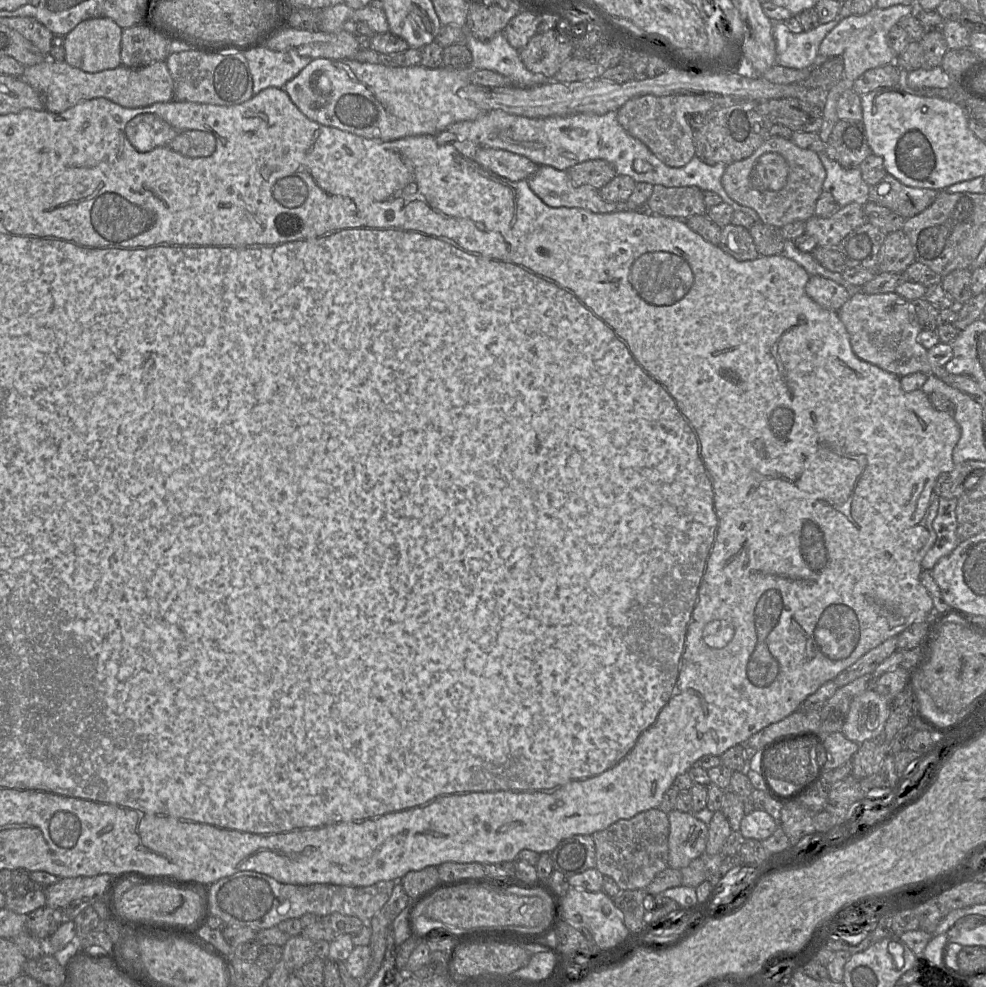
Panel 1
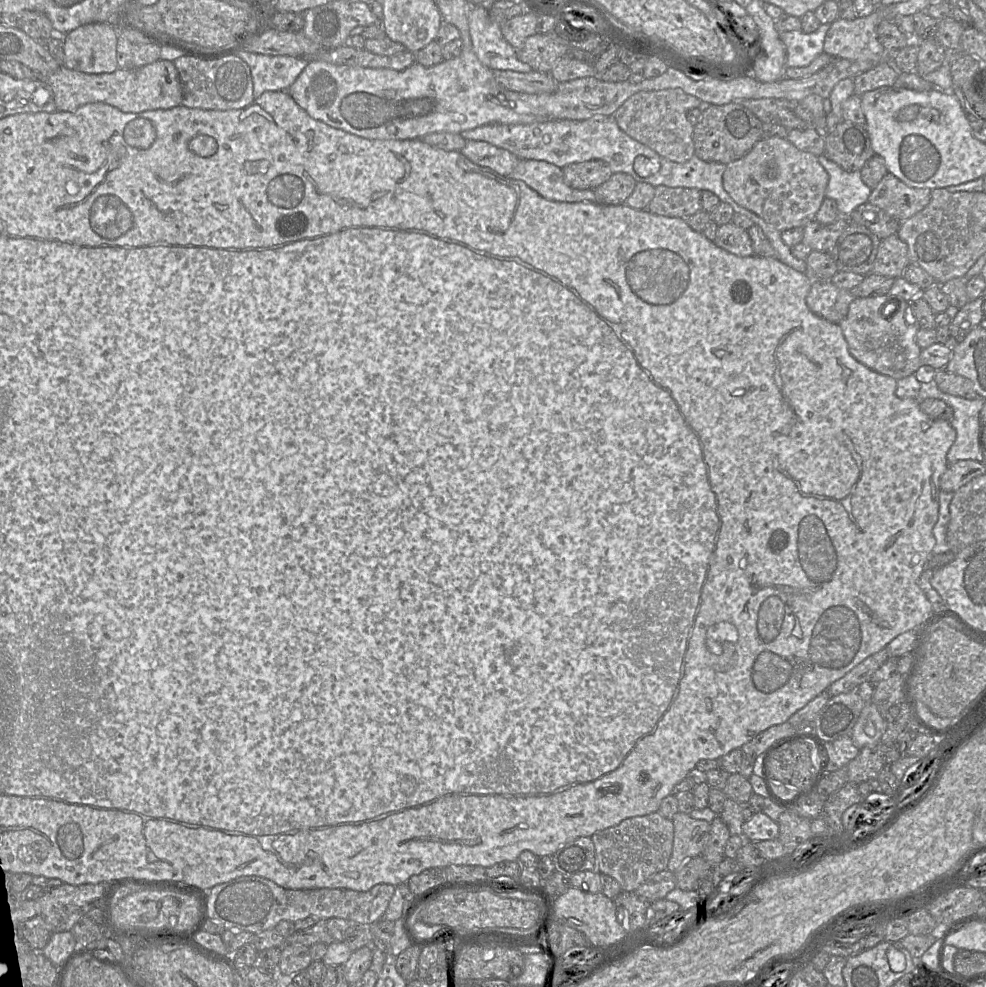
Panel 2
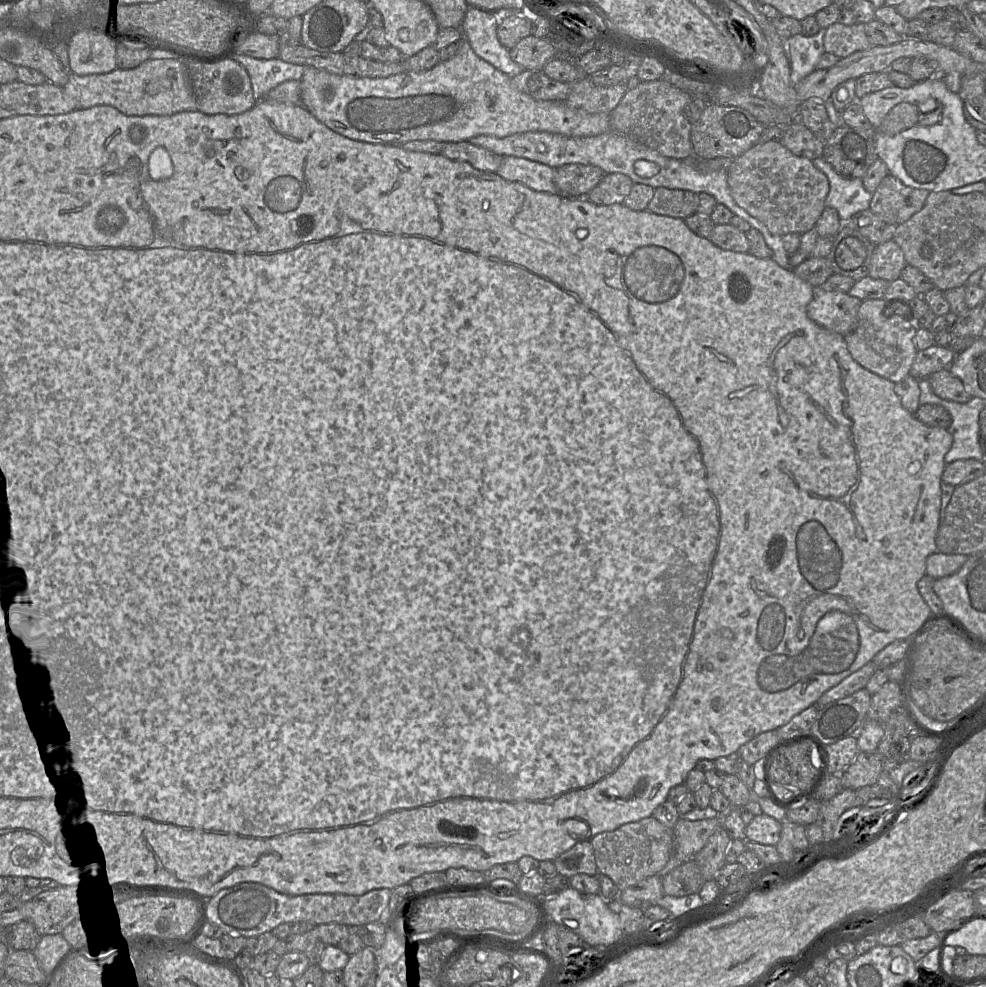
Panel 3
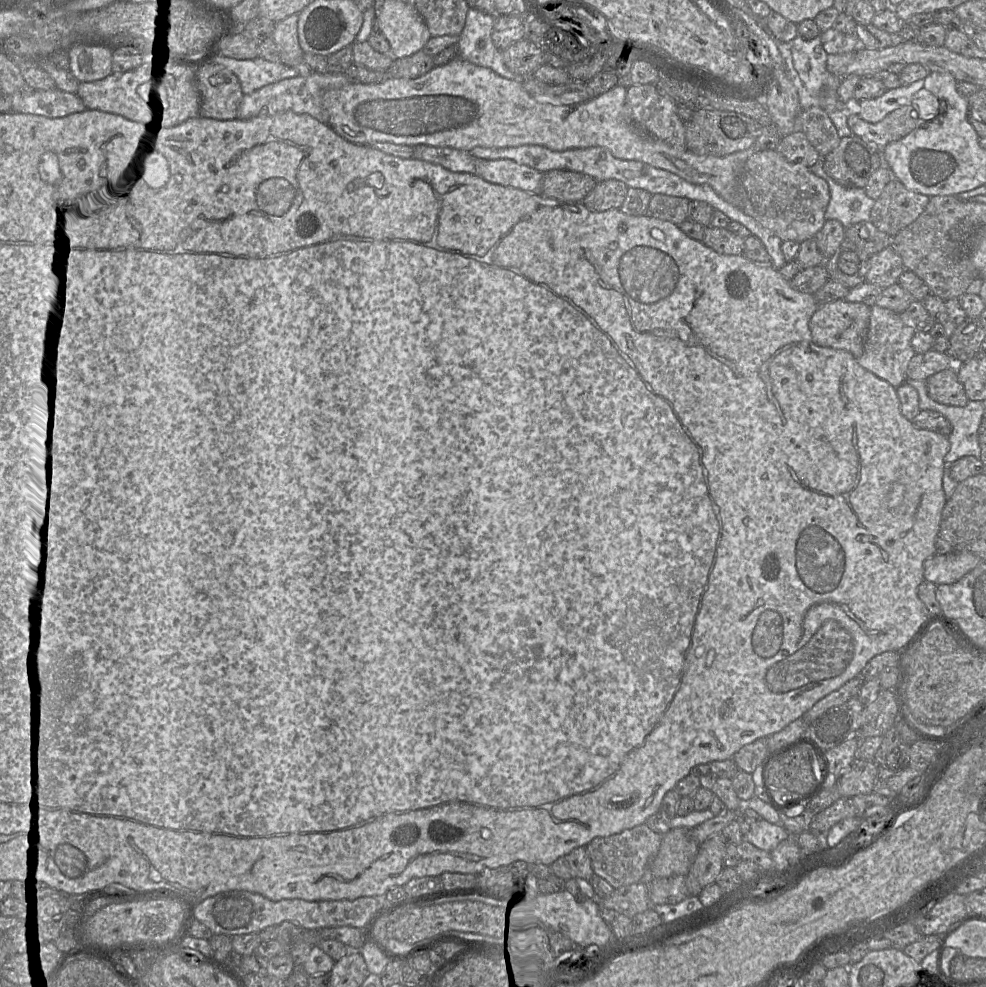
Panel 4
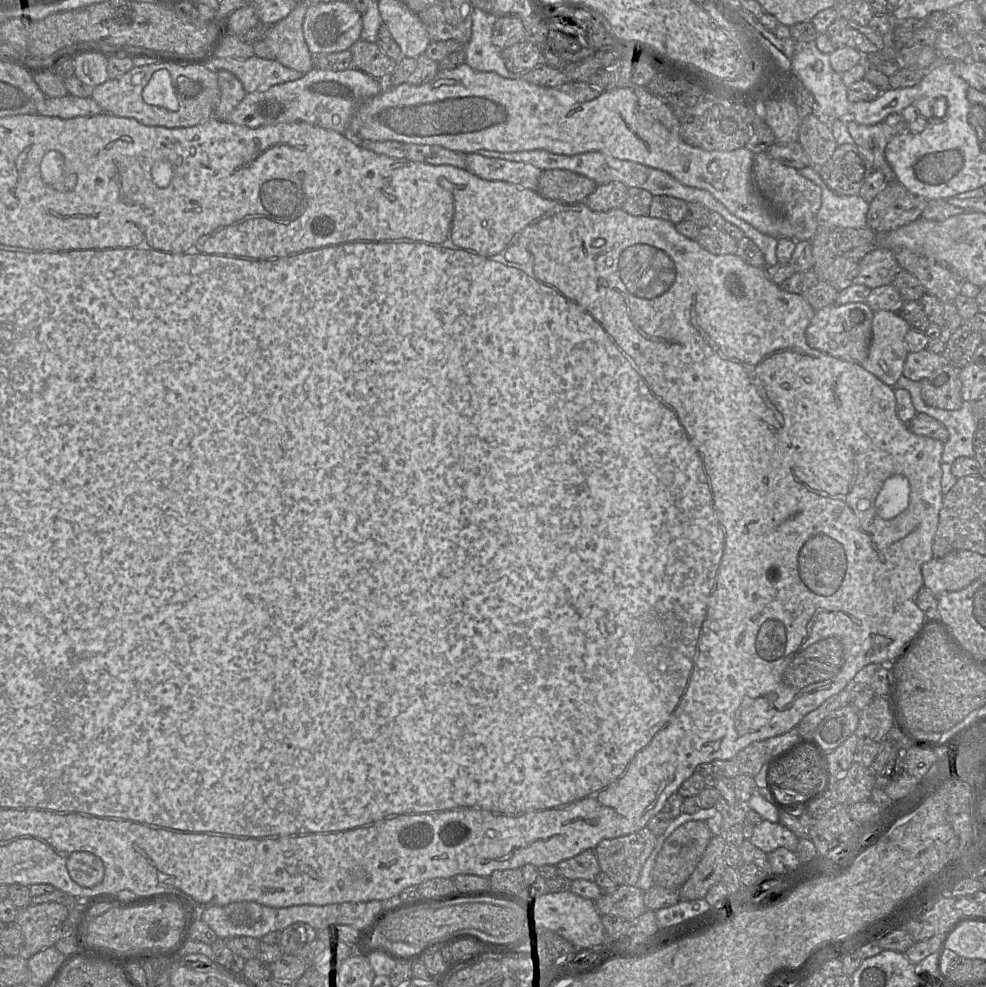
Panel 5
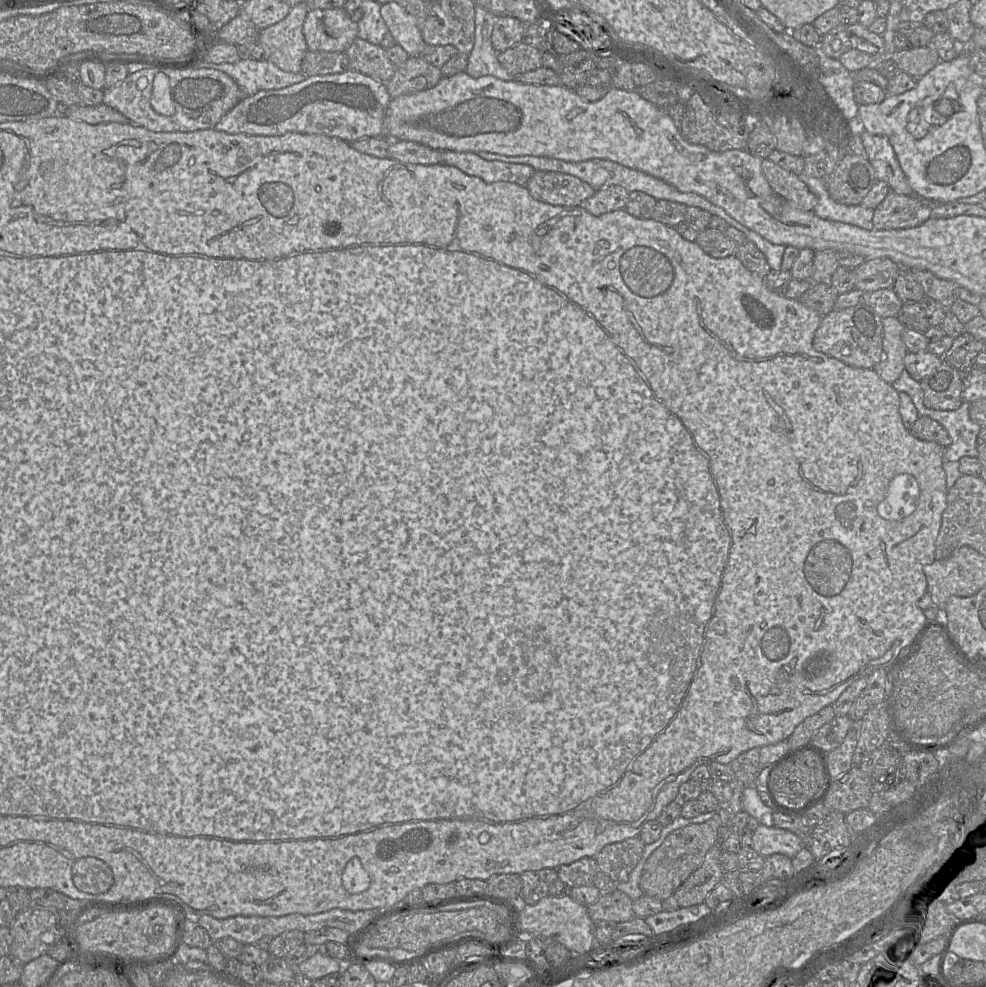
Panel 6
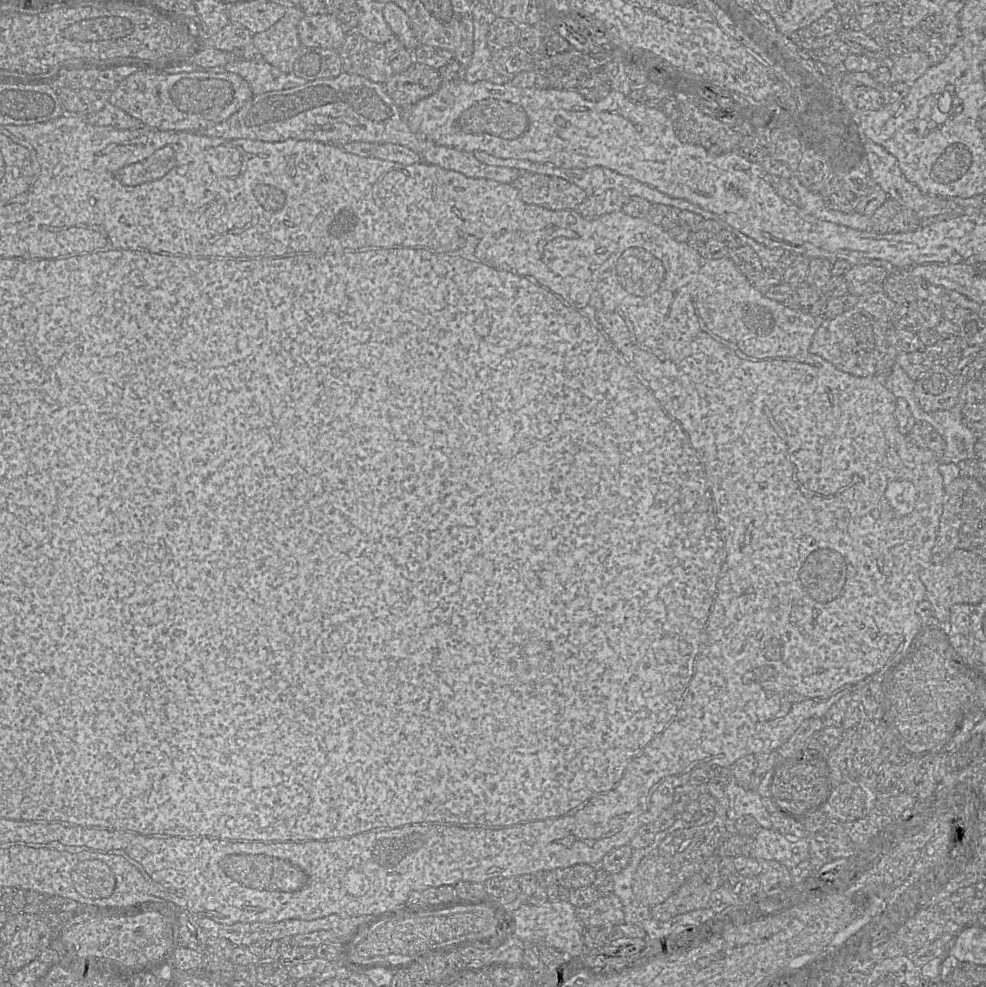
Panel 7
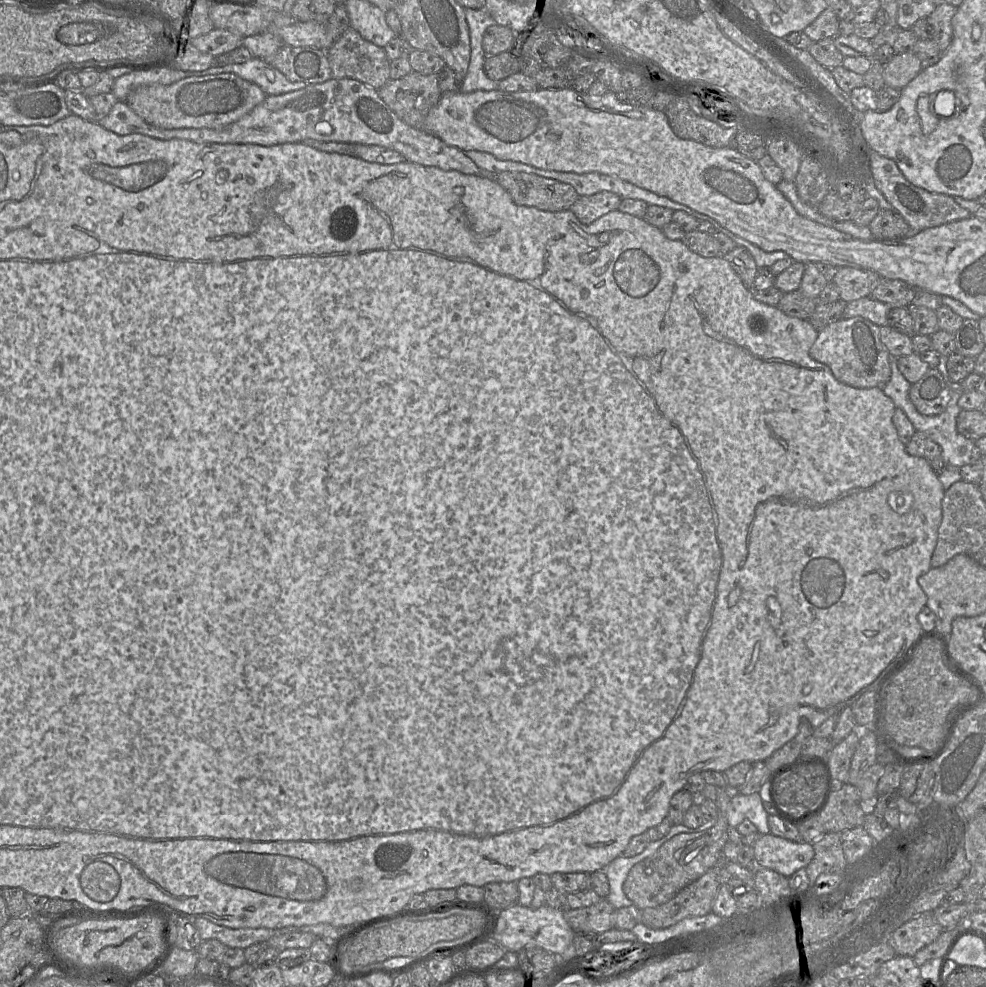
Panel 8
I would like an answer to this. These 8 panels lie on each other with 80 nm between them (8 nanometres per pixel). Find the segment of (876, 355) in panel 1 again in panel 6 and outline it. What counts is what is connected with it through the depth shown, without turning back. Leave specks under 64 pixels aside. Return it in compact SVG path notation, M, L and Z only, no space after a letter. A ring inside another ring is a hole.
M894 316L883 318L882 324L883 358L873 369L881 379L892 384L905 369L904 358L908 353L902 340L905 326Z

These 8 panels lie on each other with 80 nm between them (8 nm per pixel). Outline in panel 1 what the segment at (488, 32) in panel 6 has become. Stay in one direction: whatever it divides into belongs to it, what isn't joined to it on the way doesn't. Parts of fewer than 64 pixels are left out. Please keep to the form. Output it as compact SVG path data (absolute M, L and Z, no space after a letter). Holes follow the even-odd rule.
M467 30L466 44L473 55L473 69L488 69L500 73L508 77L513 82L513 86L533 87L553 80L547 79L543 74L529 71L521 61L519 51L510 45L503 32L496 34L491 40L482 41Z

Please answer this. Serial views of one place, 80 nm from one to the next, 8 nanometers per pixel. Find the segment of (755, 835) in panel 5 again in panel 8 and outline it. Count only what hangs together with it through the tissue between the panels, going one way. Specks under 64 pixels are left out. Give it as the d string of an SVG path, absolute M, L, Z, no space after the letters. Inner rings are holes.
M772 833L759 834L753 848L757 867L774 870L787 878L805 868L814 857L812 843L791 841Z

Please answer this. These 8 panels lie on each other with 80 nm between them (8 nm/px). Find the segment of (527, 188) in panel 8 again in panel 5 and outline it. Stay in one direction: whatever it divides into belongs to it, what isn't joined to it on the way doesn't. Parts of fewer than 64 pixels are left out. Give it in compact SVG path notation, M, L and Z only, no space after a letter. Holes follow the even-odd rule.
M545 170L539 178L536 192L548 200L563 204L582 203L594 192L597 184L569 170Z

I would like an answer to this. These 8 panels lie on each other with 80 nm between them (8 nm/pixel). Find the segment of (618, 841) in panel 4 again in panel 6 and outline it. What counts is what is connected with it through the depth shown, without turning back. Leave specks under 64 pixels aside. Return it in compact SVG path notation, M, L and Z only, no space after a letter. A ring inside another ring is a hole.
M637 836L606 845L592 860L598 871L607 874L615 883L626 882L644 848L644 842Z

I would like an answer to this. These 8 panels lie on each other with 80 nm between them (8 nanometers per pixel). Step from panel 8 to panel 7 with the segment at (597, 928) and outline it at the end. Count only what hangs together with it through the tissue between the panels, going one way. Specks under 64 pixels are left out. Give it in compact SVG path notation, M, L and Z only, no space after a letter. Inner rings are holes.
M611 894L576 908L576 915L584 927L616 926L624 923L624 906L616 895Z

